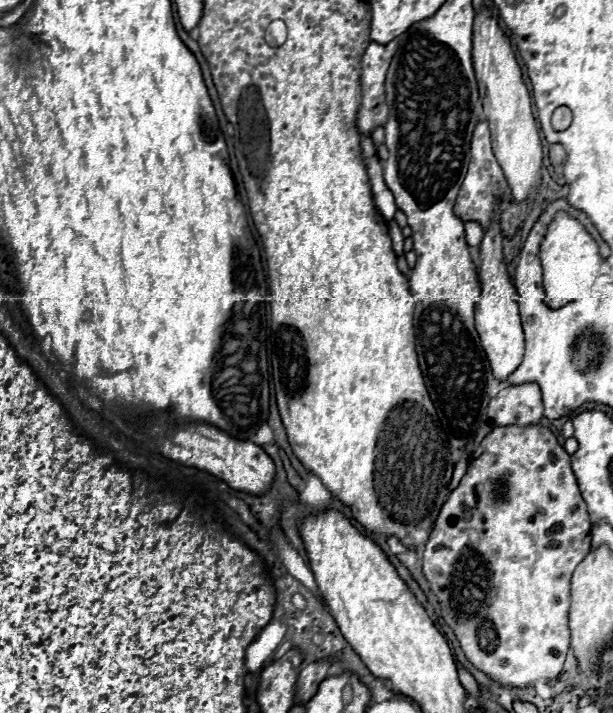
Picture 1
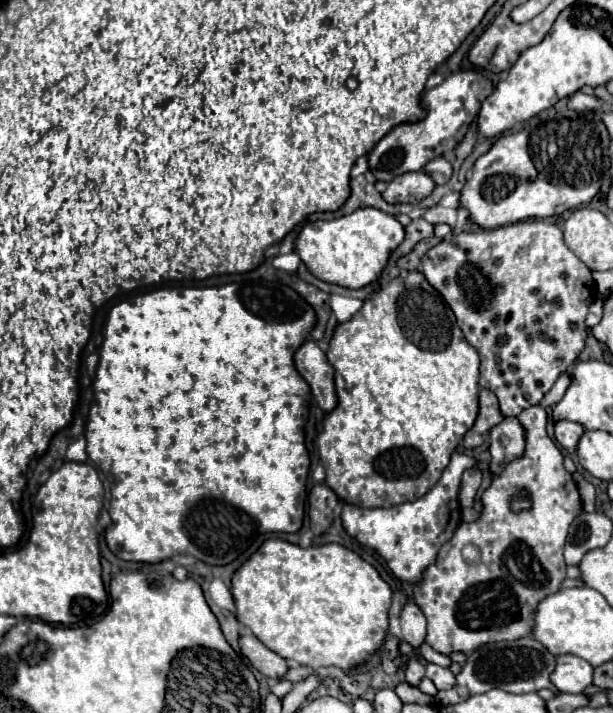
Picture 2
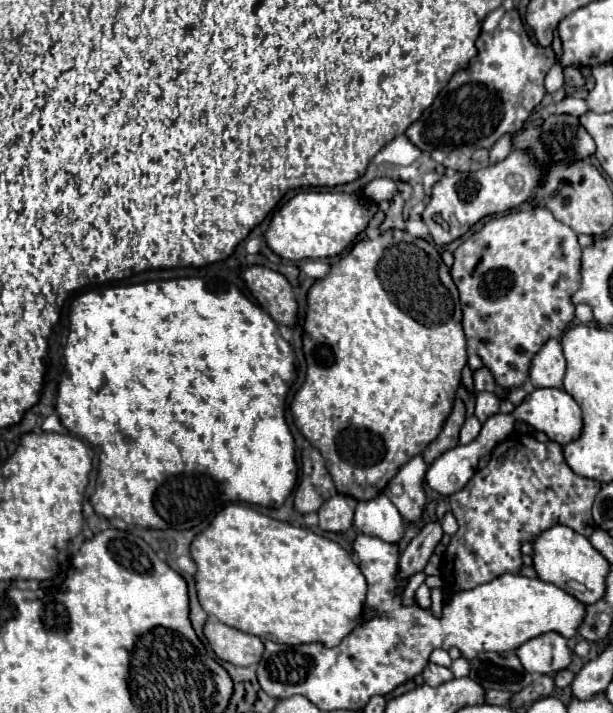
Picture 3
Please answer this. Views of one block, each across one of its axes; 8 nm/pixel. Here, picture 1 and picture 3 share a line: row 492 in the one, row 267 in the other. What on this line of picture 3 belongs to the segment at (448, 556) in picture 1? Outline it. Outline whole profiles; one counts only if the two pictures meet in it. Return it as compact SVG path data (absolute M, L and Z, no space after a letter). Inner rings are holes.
M546 208L516 210L496 216L454 250L450 276L460 292L464 312L462 326L468 346L482 358L482 364L492 372L498 386L506 390L522 388L528 380L532 356L540 350L540 344L550 338L560 338L572 322L574 304L570 298L580 288L580 256L582 248L578 244L578 236L572 228L560 224Z

